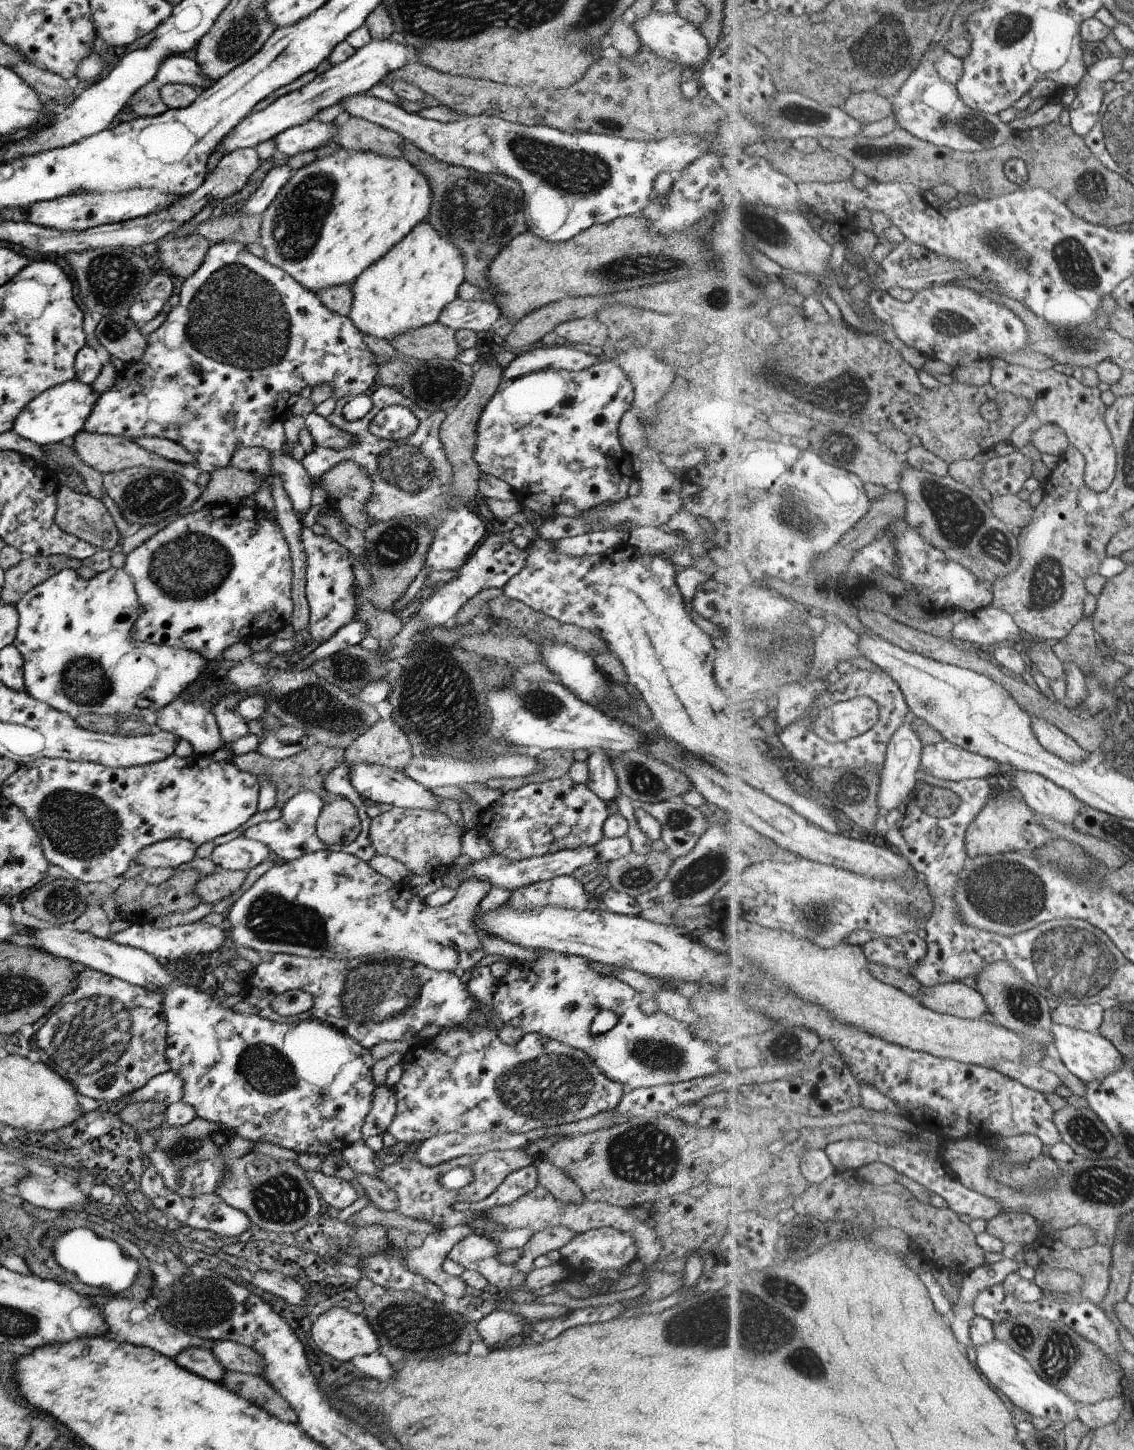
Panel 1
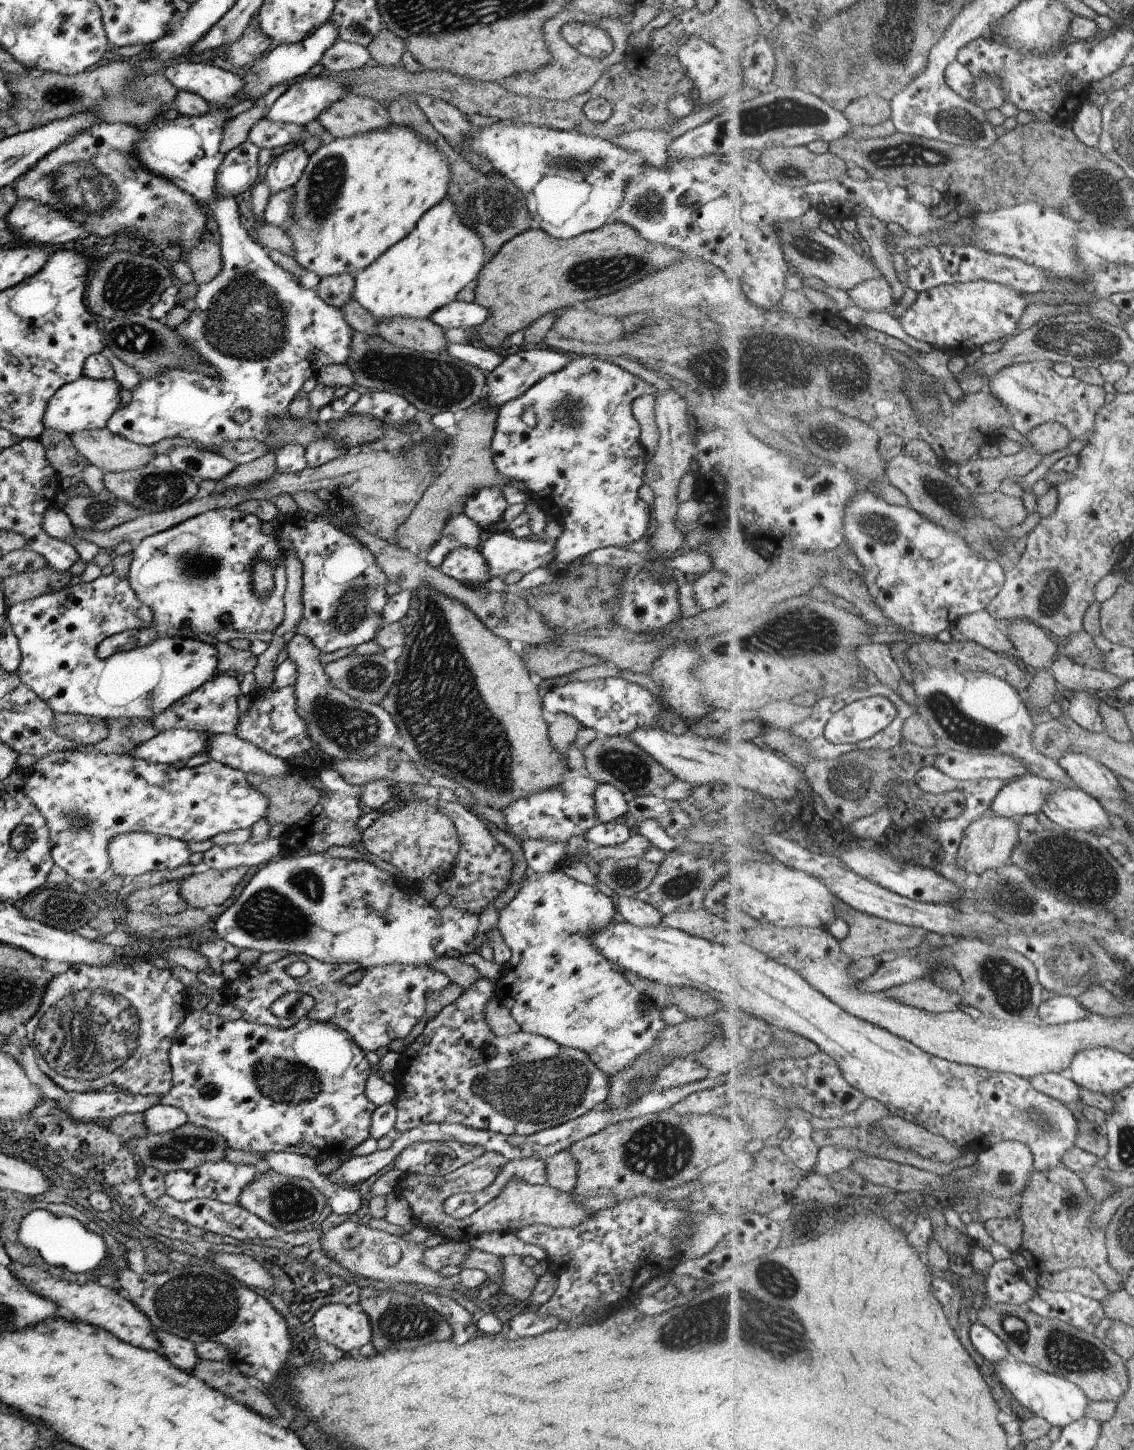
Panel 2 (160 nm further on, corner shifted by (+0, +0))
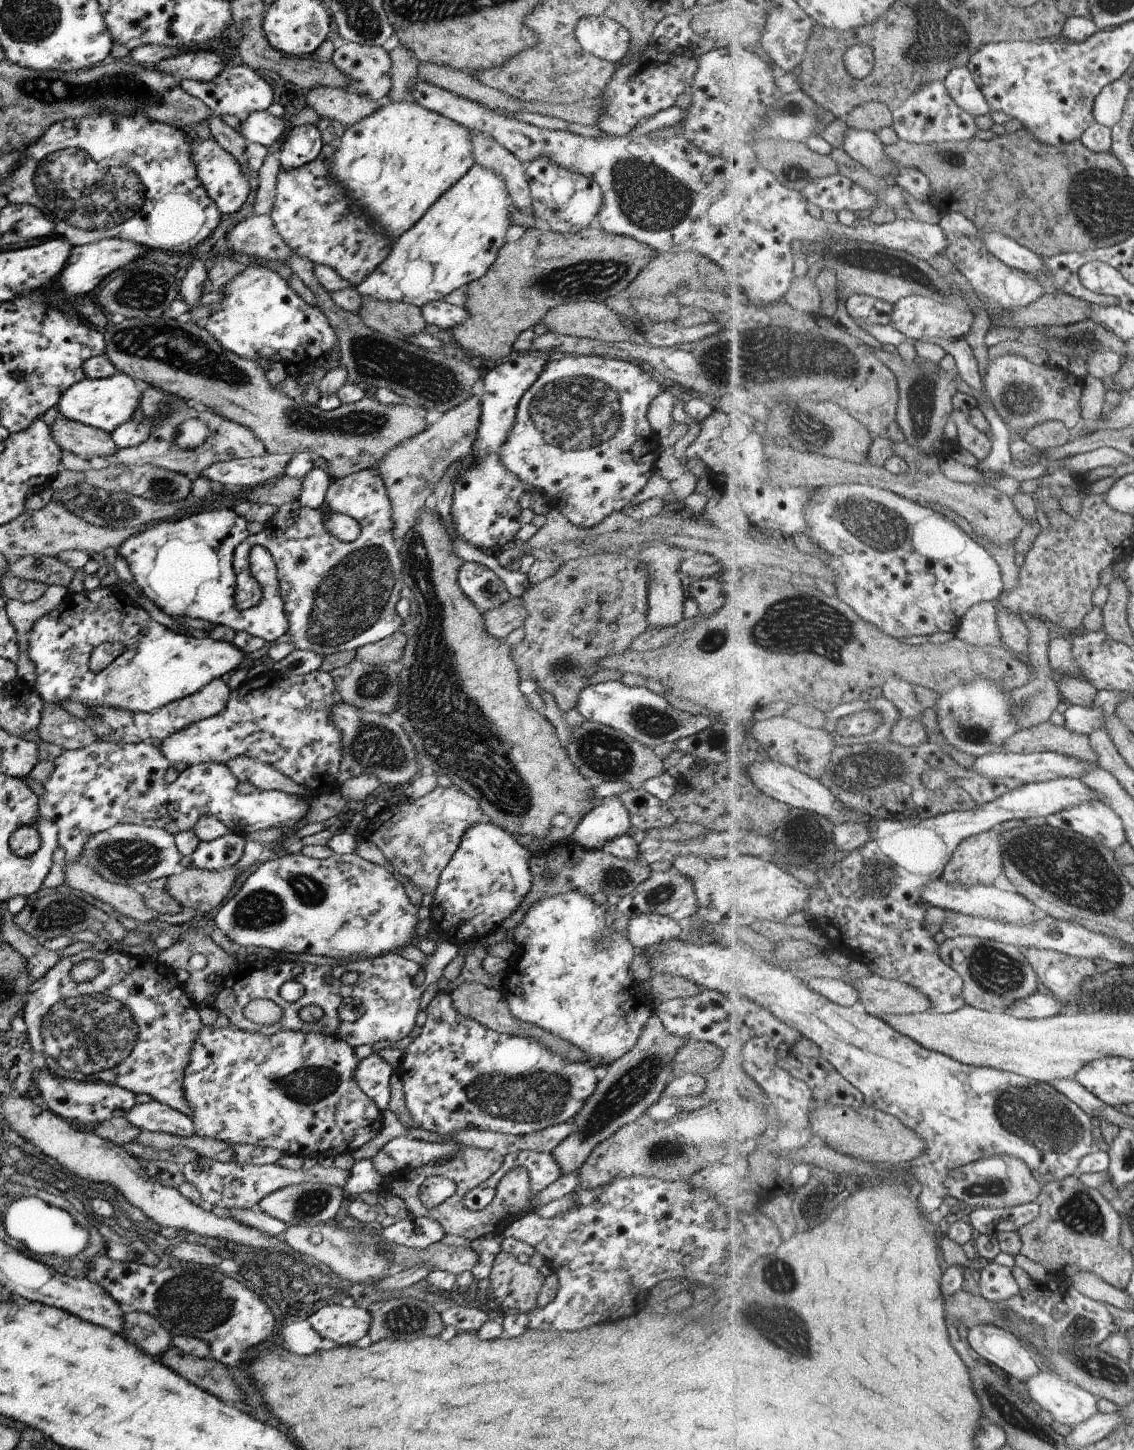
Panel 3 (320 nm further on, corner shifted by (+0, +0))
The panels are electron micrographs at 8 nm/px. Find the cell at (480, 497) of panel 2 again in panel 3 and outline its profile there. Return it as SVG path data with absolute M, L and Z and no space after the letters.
M519 351L512 355L513 358L504 364L495 364L492 370L485 374L482 382L483 394L480 397L480 415L476 435L470 448L472 452L472 463L456 478L452 486L452 499L449 507L449 516L453 526L454 534L461 540L471 544L473 548L480 551L495 546L503 546L507 542L515 541L515 533L522 527L523 523L519 521L519 498L525 493L522 483L513 473L506 471L500 463L500 452L506 436L510 433L516 419L516 406L521 395L526 392L527 387L533 384L533 381L542 371L544 361L540 358L533 358Z

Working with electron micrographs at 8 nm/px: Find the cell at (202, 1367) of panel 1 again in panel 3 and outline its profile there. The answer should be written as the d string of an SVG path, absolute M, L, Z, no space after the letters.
M124 1309L120 1318L120 1335L135 1346L139 1346L145 1354L155 1358L171 1347L170 1334L149 1314Z

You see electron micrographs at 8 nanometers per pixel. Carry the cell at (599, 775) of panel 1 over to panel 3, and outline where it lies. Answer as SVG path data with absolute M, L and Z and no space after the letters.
M615 796L598 802L576 824L571 834L575 847L600 849L606 842L625 835L630 823L628 812Z

